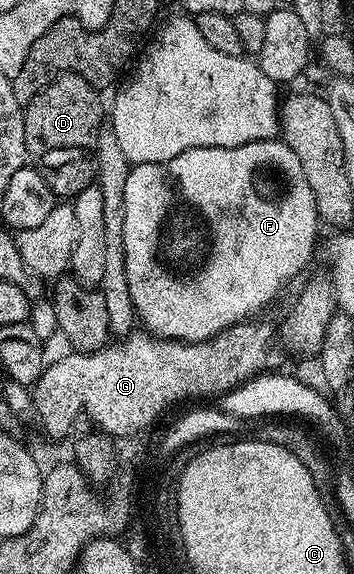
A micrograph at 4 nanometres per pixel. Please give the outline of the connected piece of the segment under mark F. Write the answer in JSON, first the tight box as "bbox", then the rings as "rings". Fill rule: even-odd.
{"bbox":[122,139,320,341],"rings":[[[282,139],[244,143],[240,147],[200,147],[176,155],[176,159],[134,165],[124,183],[122,210],[122,250],[126,253],[124,271],[134,312],[137,320],[146,324],[143,325],[145,332],[171,341],[211,341],[217,333],[233,329],[235,325],[261,314],[258,312],[309,263],[320,226],[316,195],[312,187],[308,187],[304,167],[300,167],[300,155],[296,155],[296,151],[292,151]],[[261,169],[275,173],[286,184],[282,194],[271,201],[265,201],[254,186],[254,173]],[[189,204],[202,216],[210,232],[206,257],[190,257],[182,241],[170,249],[165,231],[158,229],[169,213],[180,224],[188,224]]]}

